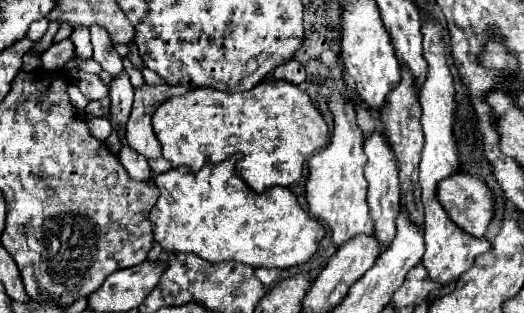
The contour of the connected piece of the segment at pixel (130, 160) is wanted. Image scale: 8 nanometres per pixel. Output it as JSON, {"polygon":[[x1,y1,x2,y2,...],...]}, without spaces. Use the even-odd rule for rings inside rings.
{"polygon":[[124,140,124,146,120,150,120,162,126,168,126,172,130,174,130,178,134,178,134,180,146,180,148,182,154,178,150,166,148,166,148,160,144,156,140,156,138,152,134,152,126,144,126,140]]}

